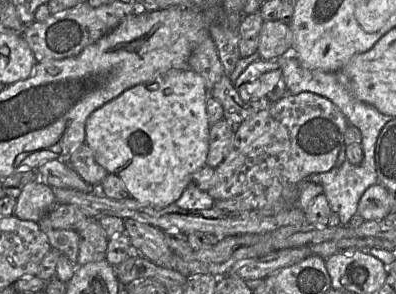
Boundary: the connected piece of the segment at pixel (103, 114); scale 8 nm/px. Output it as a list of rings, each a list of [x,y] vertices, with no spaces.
[[[168,70],[162,72],[160,76],[157,76],[154,80],[134,86],[94,111],[86,121],[85,143],[92,149],[96,161],[109,174],[115,174],[120,177],[133,199],[155,208],[167,207],[174,204],[181,197],[190,182],[191,175],[206,166],[211,129],[207,115],[208,96],[210,95],[207,92],[205,79],[199,73],[193,70]]]

